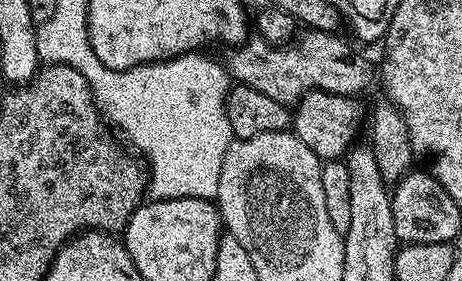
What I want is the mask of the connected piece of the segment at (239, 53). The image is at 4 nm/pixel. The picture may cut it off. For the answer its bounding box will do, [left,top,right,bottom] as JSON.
[225,30,371,106]

